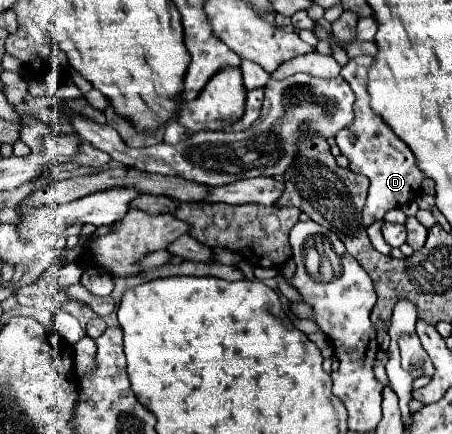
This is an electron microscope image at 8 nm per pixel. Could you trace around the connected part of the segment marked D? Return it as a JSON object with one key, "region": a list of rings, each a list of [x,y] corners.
{"region":[[[356,57],[350,59],[346,67],[342,67],[340,75],[348,81],[348,85],[352,87],[356,101],[354,101],[354,121],[338,131],[335,136],[336,145],[339,147],[341,154],[350,159],[350,169],[358,171],[362,175],[366,175],[370,179],[370,189],[368,189],[368,199],[366,205],[362,209],[362,227],[370,227],[374,221],[384,219],[384,215],[394,209],[394,207],[402,207],[410,201],[416,199],[416,195],[420,195],[420,183],[424,179],[424,173],[416,167],[416,159],[410,151],[410,147],[396,139],[396,135],[392,135],[392,129],[386,127],[384,121],[380,121],[380,117],[376,117],[376,113],[370,109],[370,99],[368,99],[368,69],[372,67],[374,59],[372,57]]]}

